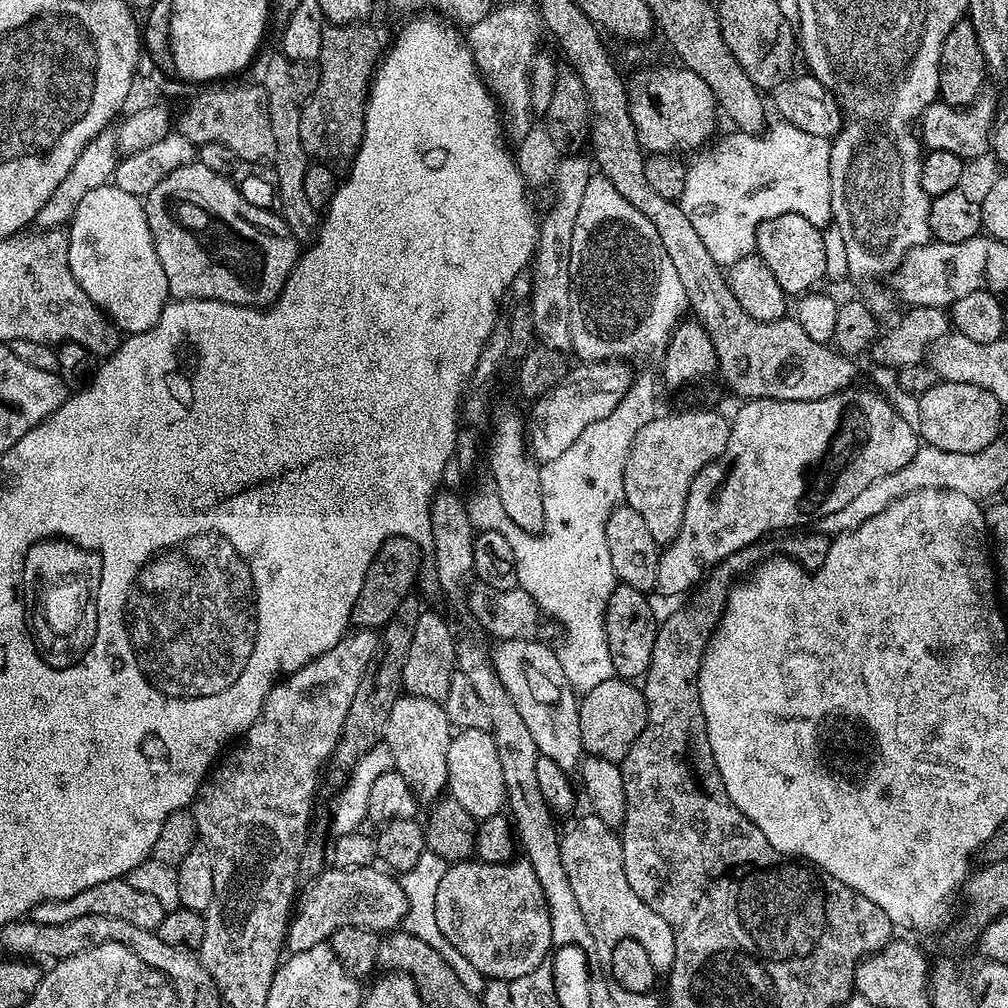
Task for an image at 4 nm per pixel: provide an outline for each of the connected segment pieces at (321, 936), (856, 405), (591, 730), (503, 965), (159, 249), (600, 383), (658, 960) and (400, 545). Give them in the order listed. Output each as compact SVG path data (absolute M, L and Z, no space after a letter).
M332 866L321 872L303 889L304 897L302 892L288 921L287 951L310 950L310 946L325 943L342 926L358 926L377 934L399 929L408 912L406 896L395 875L378 869L373 866L346 870Z
M853 386L843 388L841 392L830 394L826 398L818 398L810 402L801 400L749 400L741 403L740 409L733 415L730 420L728 430L728 441L722 453L717 460L711 460L704 465L696 477L690 481L690 490L686 498L682 522L678 534L672 539L671 544L667 545L661 551L660 561L656 567L656 587L657 593L661 592L664 596L680 596L683 592L688 592L704 576L704 568L700 564L716 564L719 560L724 560L727 556L732 556L735 552L743 550L747 544L755 542L759 536L764 536L767 532L779 533L781 530L796 530L801 526L811 525L813 522L820 521L824 515L832 514L834 511L842 510L848 502L854 500L859 493L874 478L888 475L891 472L898 471L899 468L905 467L908 460L915 454L918 447L918 432L911 423L908 424L892 409L892 404L888 400L883 400L876 392L871 392L868 388Z
M613 676L586 692L579 705L579 732L583 751L587 755L604 757L616 763L624 760L630 746L645 728L647 704L643 691L631 681Z
M512 858L507 863L486 864L481 862L456 862L448 867L446 874L442 874L442 882L438 882L438 894L434 894L434 918L438 918L438 930L446 934L446 942L464 955L488 980L506 980L511 982L530 973L544 960L549 959L553 951L552 935L550 934L550 910L546 906L546 898L542 894L542 886L538 886L538 878L526 858Z
M198 162L179 167L172 171L150 190L148 196L143 197L144 213L146 222L150 226L150 234L154 242L154 250L158 254L158 262L162 262L162 270L166 274L166 286L169 297L178 300L214 300L218 304L241 304L247 298L244 288L240 282L236 282L226 270L218 266L204 266L204 248L200 242L206 236L216 236L218 234L228 234L232 236L232 228L238 230L246 238L254 238L260 242L260 246L267 252L268 266L264 278L264 296L279 297L279 291L288 280L293 266L299 259L300 244L289 227L286 226L283 217L273 209L253 206L242 198L236 186L227 176L215 174L212 170L202 166Z
M580 362L577 368L565 371L553 388L541 395L540 399L531 405L532 413L526 416L526 448L531 459L536 462L547 462L558 458L580 437L582 430L610 414L618 406L628 392L628 387L634 379L633 373L628 373L620 362Z
M595 814L587 815L570 821L562 828L560 858L586 926L593 935L599 961L608 966L613 961L613 952L628 952L628 941L631 940L645 949L652 966L658 972L666 972L673 964L676 949L672 927L630 889L619 835L608 828L602 818Z
M405 536L390 538L376 551L376 556L372 559L366 578L362 582L362 590L352 607L350 620L357 629L380 630L391 622L398 606L402 606L402 602L409 599L417 587L422 567L420 552L421 545Z

